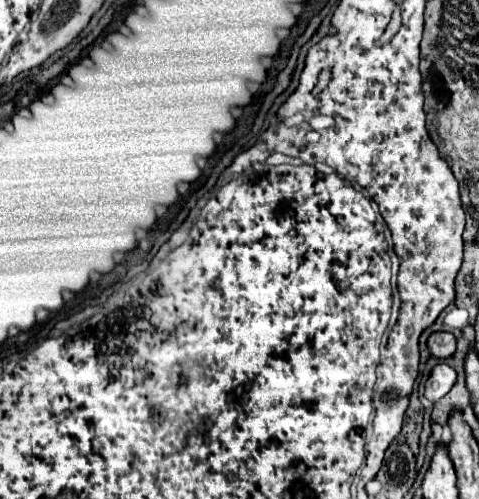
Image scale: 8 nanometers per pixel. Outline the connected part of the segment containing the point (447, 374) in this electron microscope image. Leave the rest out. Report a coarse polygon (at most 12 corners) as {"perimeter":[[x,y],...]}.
{"perimeter":[[435,365],[425,383],[425,397],[439,401],[453,387],[457,373]]}

